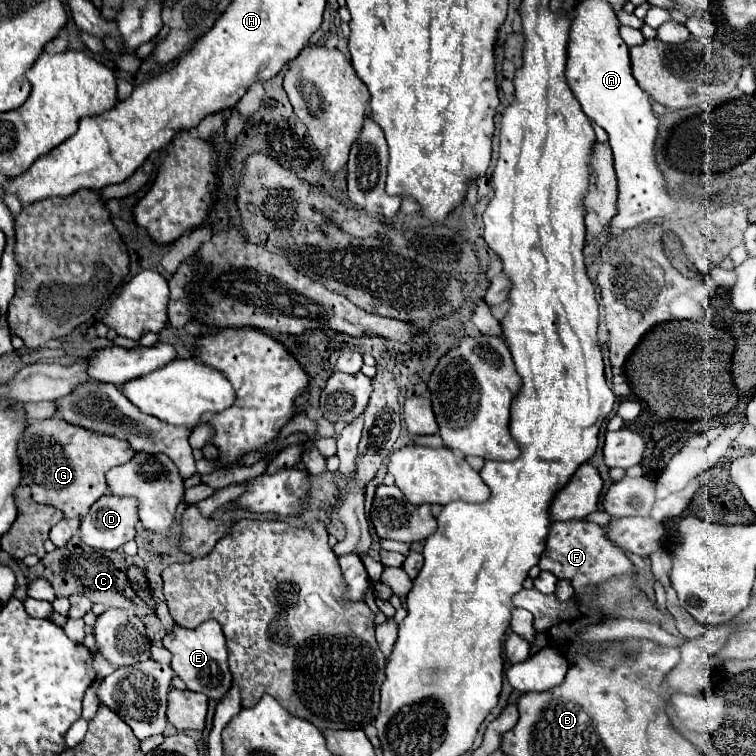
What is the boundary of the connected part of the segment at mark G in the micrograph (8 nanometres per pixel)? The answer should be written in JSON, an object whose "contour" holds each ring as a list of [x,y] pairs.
{"contour":[[[50,418],[36,422],[32,420],[26,428],[26,436],[20,444],[20,460],[22,460],[22,484],[28,484],[32,488],[32,498],[38,504],[50,504],[64,512],[64,516],[84,516],[88,514],[90,506],[106,494],[106,472],[114,466],[126,464],[132,460],[136,452],[130,448],[128,440],[120,440],[116,436],[106,436],[100,432],[90,432],[82,426],[74,426],[62,418]]]}

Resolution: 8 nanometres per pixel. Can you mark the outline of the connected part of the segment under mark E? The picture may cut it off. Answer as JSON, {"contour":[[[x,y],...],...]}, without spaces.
{"contour":[[[204,622],[198,628],[182,628],[174,626],[172,632],[166,634],[164,646],[172,652],[172,670],[186,682],[192,692],[202,692],[208,698],[220,700],[232,686],[232,674],[228,670],[228,648],[222,634],[220,624]]]}

